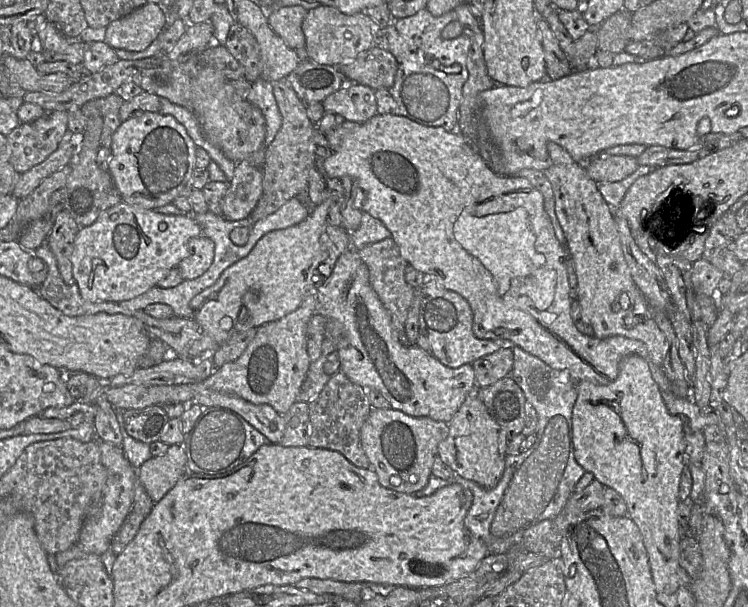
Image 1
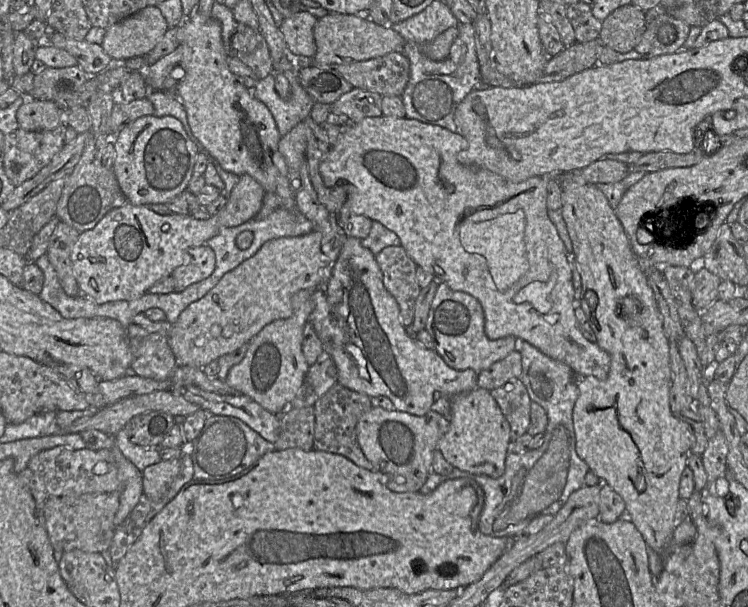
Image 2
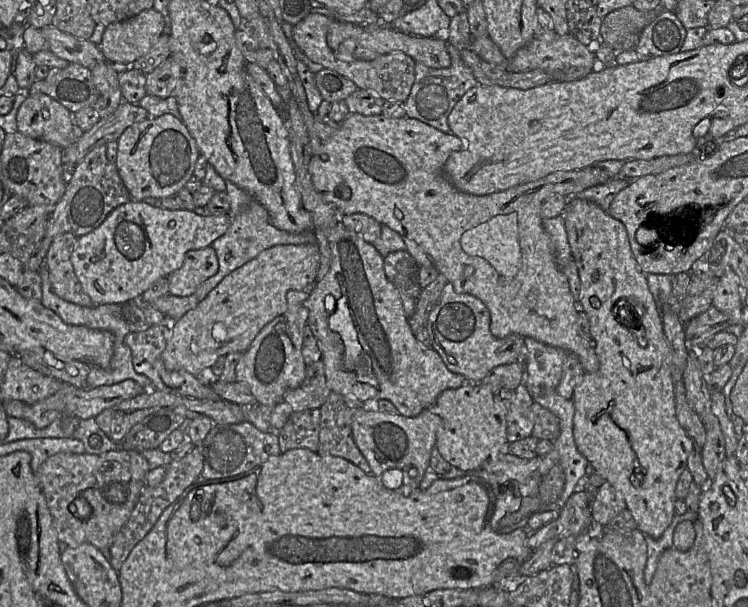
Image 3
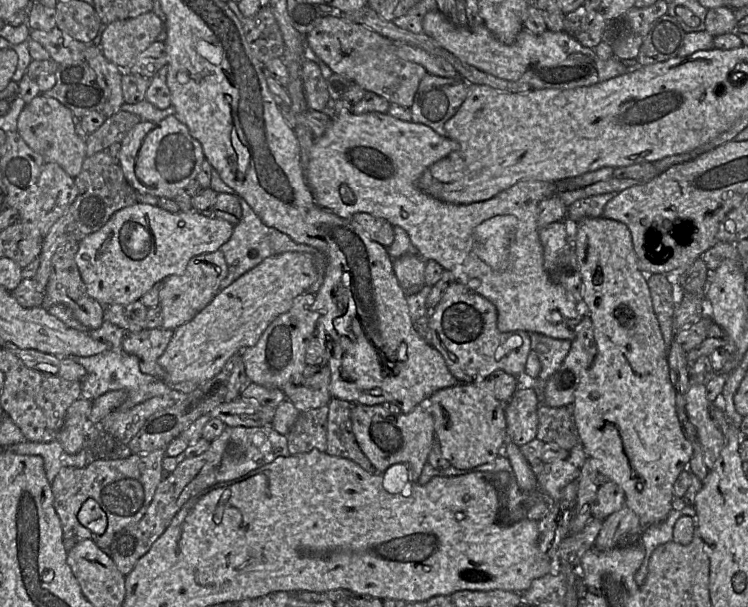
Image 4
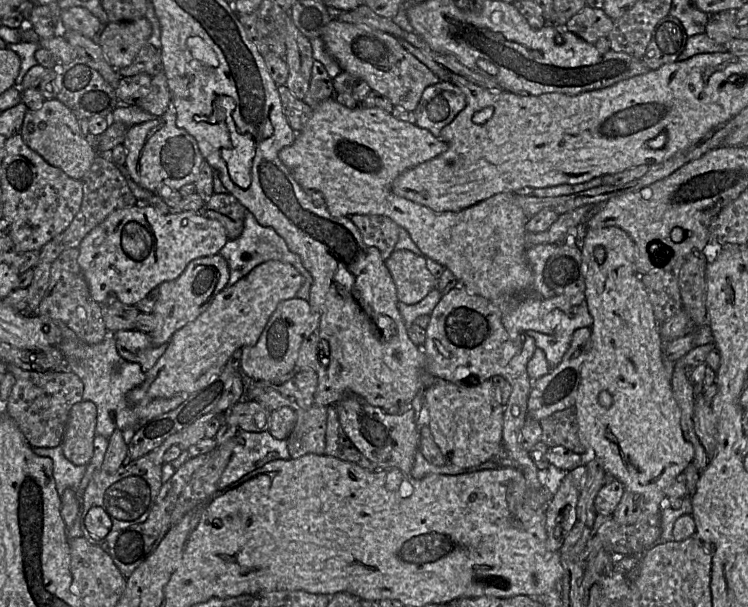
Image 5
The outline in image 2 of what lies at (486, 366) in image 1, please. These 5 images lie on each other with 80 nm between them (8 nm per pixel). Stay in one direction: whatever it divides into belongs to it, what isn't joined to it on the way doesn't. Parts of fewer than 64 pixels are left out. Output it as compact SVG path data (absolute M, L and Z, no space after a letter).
M517 347L504 359L479 372L477 386L491 391L503 386L510 380L520 378L521 373L522 356Z

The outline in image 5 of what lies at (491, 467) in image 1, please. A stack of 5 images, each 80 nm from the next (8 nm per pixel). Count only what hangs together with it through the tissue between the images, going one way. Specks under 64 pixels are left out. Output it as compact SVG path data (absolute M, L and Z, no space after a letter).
M443 379L436 380L424 392L426 423L434 441L448 461L460 468L479 466L491 460L503 445L503 418L505 406L499 401L497 389L490 380L475 387L457 384Z

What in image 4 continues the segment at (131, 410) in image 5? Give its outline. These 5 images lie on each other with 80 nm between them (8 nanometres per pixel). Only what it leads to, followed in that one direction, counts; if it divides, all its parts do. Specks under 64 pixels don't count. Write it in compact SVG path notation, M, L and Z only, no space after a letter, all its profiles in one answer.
M54 305L47 311L51 315L60 318L68 327L87 332L93 339L105 342L108 346L104 352L93 356L68 356L68 358L82 365L87 372L81 382L81 398L93 401L109 391L124 389L127 391L127 399L117 408L120 411L125 411L156 396L171 398L176 401L183 399L184 395L173 390L164 381L140 371L138 359L126 353L122 348L122 340L127 333L124 329L108 321L103 321L100 328L90 330L77 321L71 311L63 305Z

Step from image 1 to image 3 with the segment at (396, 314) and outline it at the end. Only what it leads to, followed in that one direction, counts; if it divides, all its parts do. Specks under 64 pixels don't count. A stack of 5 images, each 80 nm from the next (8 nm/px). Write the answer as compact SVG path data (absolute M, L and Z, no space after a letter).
M407 250L394 251L384 257L385 274L398 289L408 318L415 313L422 290L418 283L419 268Z

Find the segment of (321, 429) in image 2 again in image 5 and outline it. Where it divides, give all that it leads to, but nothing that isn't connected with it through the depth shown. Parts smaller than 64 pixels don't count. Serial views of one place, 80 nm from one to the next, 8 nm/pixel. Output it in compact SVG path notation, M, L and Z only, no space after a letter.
M336 406L328 407L325 454L356 463L372 472L383 470L361 453L347 436L341 426Z

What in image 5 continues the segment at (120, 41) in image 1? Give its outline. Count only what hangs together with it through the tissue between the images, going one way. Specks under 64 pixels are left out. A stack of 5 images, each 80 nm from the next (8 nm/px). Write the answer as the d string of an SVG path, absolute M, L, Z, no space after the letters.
M142 17L128 22L110 22L100 38L100 47L112 67L129 66L149 41L150 22Z

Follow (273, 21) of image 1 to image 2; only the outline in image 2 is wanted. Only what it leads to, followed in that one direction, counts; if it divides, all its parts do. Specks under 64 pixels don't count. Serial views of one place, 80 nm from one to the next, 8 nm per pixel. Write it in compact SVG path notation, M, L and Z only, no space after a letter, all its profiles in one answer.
M299 12L284 18L279 25L289 52L294 56L313 58L316 54L316 44L313 29L317 18L308 12Z

